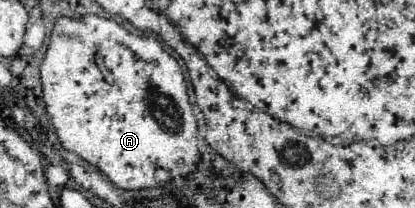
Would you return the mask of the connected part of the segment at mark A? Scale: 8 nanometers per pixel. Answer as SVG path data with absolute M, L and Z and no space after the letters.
M59 18L41 64L45 110L61 146L103 172L121 190L159 188L173 176L189 176L199 162L197 118L189 104L179 62L151 36L137 36L109 18Z

